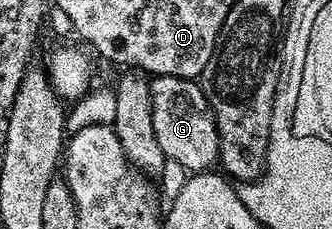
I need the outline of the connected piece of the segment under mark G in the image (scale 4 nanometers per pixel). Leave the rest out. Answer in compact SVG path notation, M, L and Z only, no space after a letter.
M158 75L150 82L149 92L153 98L155 137L159 137L159 149L163 149L166 160L170 164L178 163L185 173L210 170L218 162L221 150L213 110L200 82Z

